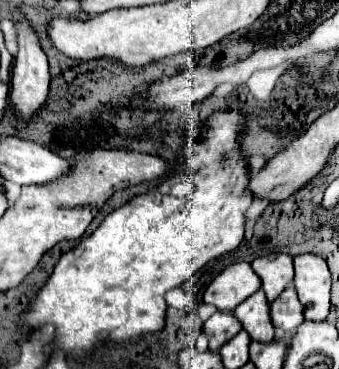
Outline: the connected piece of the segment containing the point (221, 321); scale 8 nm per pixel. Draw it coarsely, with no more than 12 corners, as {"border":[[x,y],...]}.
{"border":[[217,311],[203,323],[209,351],[219,351],[241,327],[233,313]]}

